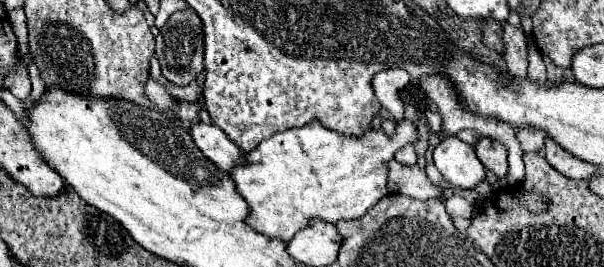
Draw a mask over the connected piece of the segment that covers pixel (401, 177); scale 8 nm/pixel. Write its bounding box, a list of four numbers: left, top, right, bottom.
[389,161,441,201]

